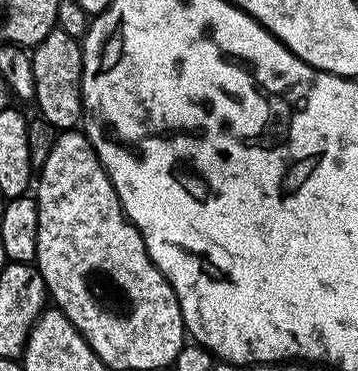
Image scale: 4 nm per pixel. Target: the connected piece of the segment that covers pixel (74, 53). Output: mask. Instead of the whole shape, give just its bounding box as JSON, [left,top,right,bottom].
[31,26,83,130]

